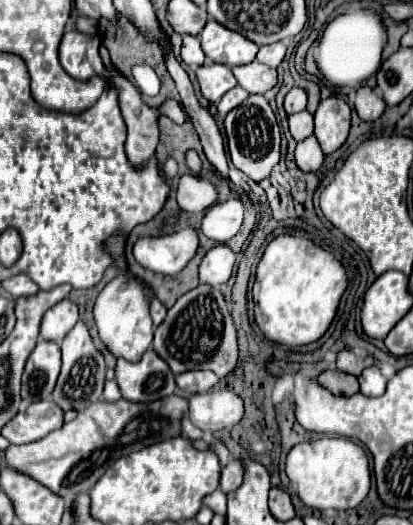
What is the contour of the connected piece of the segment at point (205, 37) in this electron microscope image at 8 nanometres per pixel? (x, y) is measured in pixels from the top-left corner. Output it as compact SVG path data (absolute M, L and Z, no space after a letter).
M208 18L204 30L200 32L200 42L210 62L218 62L228 68L254 62L258 52L258 46L254 42L250 42L238 32L226 30L212 18Z

